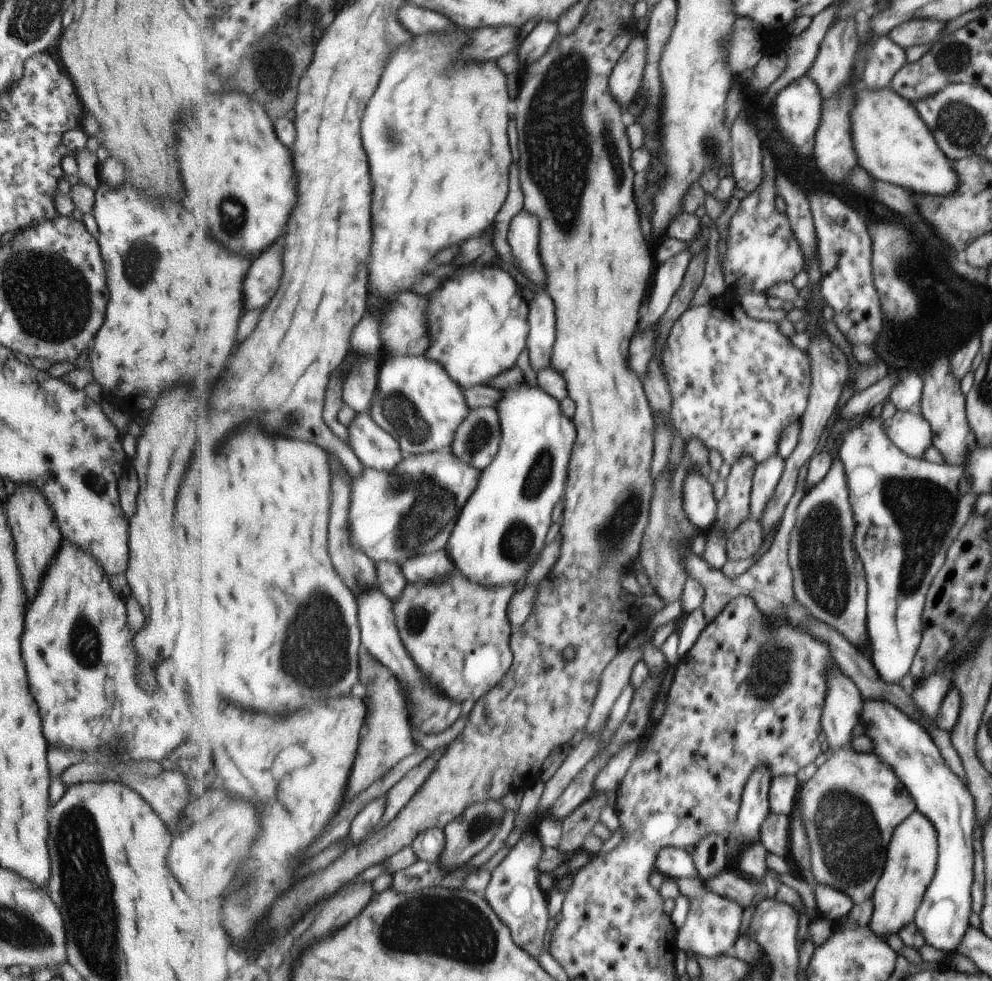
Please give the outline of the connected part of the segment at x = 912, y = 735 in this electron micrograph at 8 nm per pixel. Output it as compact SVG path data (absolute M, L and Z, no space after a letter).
M865 700L865 706L861 708L861 724L865 726L865 736L873 740L873 752L877 752L885 764L893 764L893 768L897 768L897 776L901 776L901 780L909 784L909 792L913 792L917 810L935 826L939 837L936 872L912 922L922 934L925 944L952 954L970 926L972 912L974 797L959 778L947 770L931 738L893 704L885 700Z

